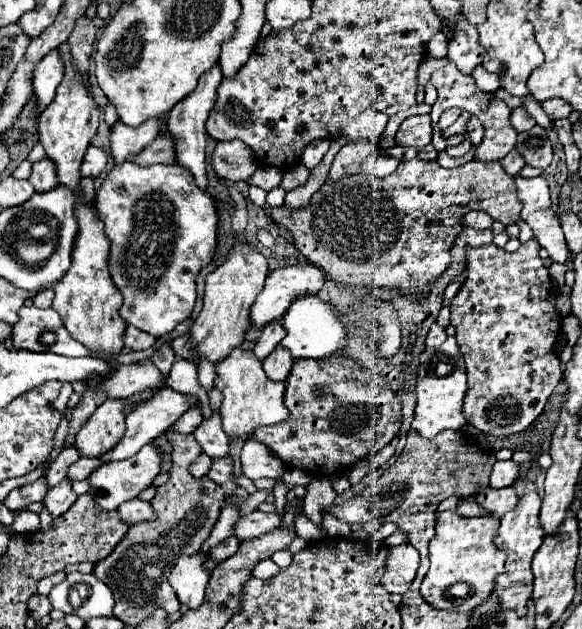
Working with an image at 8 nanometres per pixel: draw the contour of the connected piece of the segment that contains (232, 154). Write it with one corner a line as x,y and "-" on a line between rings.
241,140
217,142
211,156
213,170
225,180
249,180
257,170
257,160
253,152

